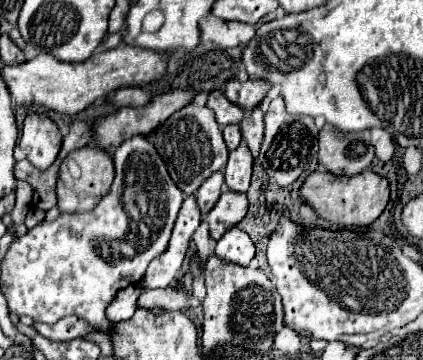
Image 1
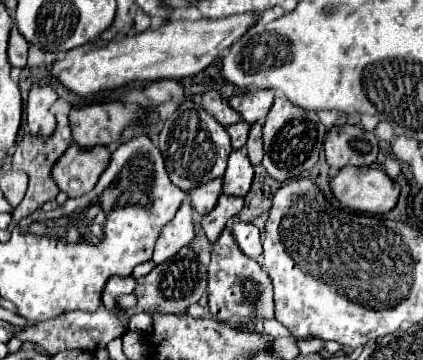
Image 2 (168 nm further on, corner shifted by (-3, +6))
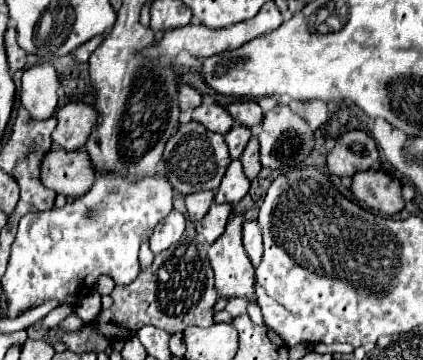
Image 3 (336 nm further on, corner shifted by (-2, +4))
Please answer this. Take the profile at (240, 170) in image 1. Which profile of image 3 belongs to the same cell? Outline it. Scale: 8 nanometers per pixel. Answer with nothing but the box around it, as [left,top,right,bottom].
[214,160,250,204]

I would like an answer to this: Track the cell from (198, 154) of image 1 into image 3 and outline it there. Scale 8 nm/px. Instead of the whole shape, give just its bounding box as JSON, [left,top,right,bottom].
[164,120,230,196]

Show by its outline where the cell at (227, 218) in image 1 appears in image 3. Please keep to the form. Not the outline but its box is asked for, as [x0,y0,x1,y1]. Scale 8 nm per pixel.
[196,204,232,244]

